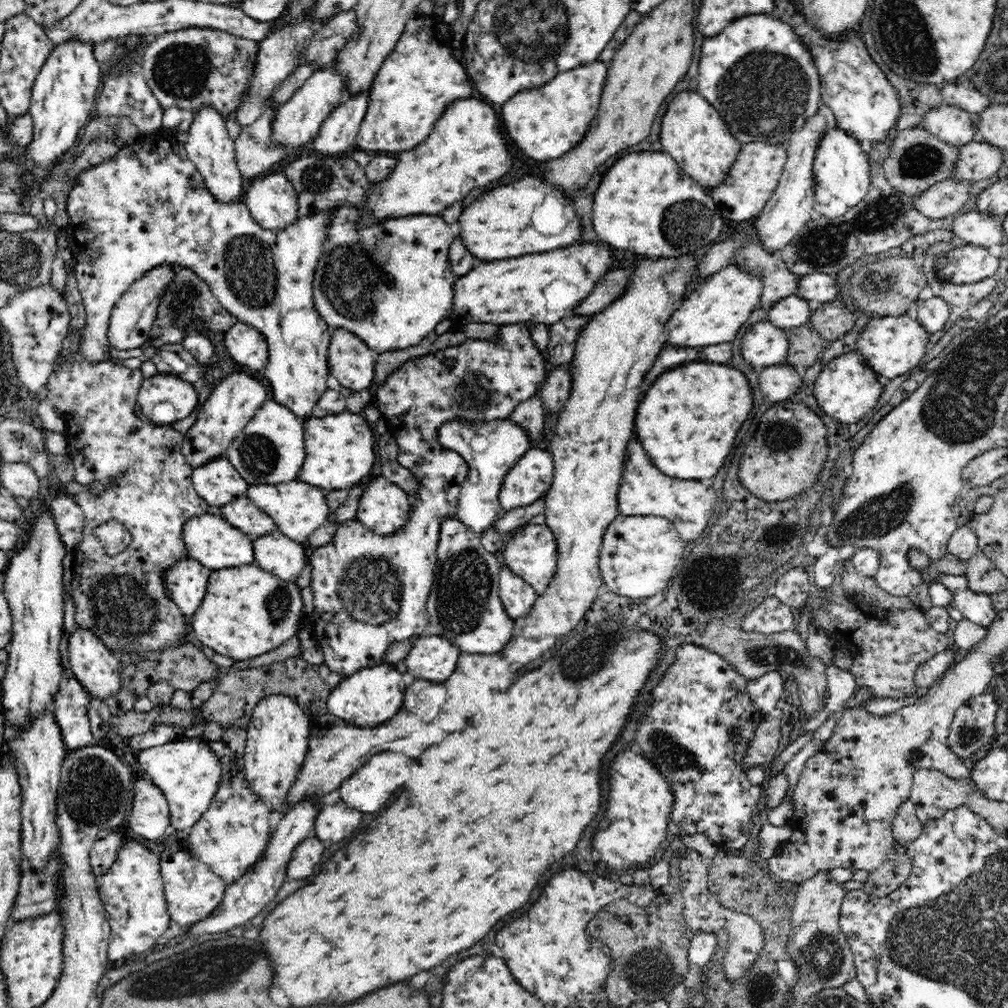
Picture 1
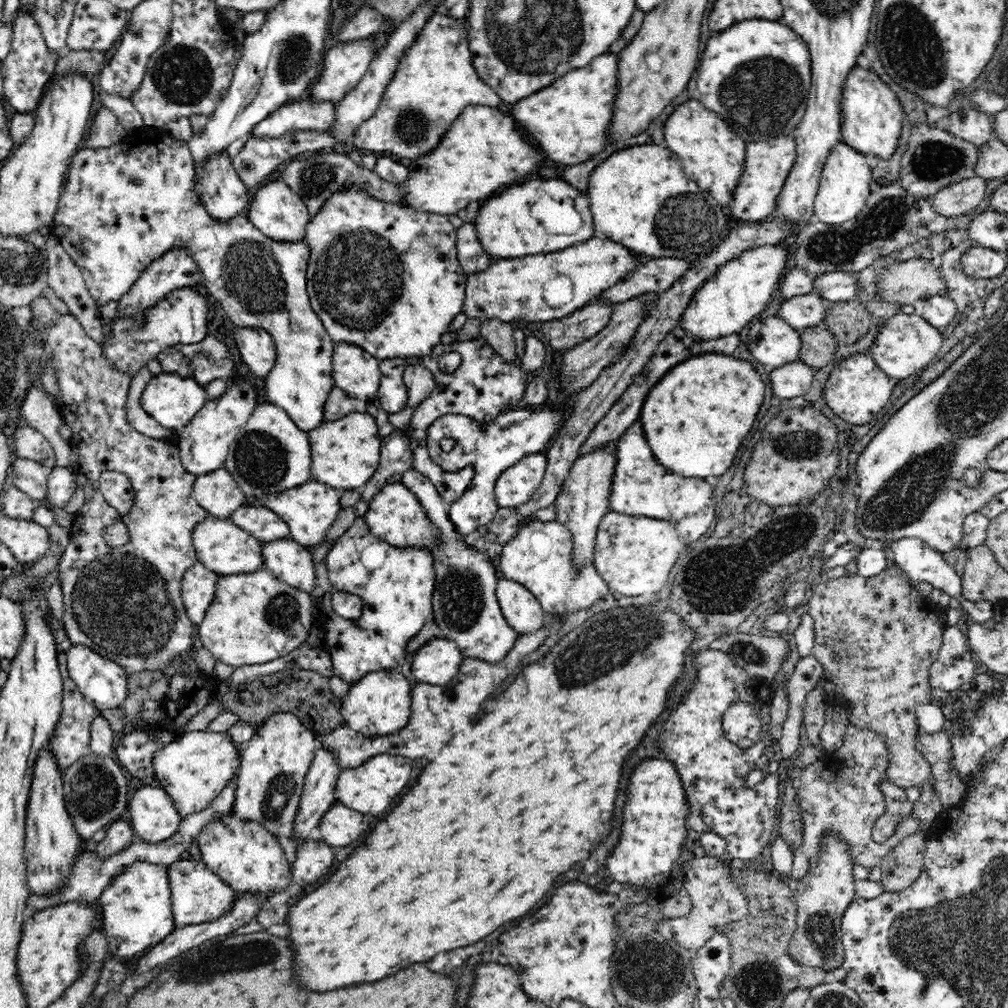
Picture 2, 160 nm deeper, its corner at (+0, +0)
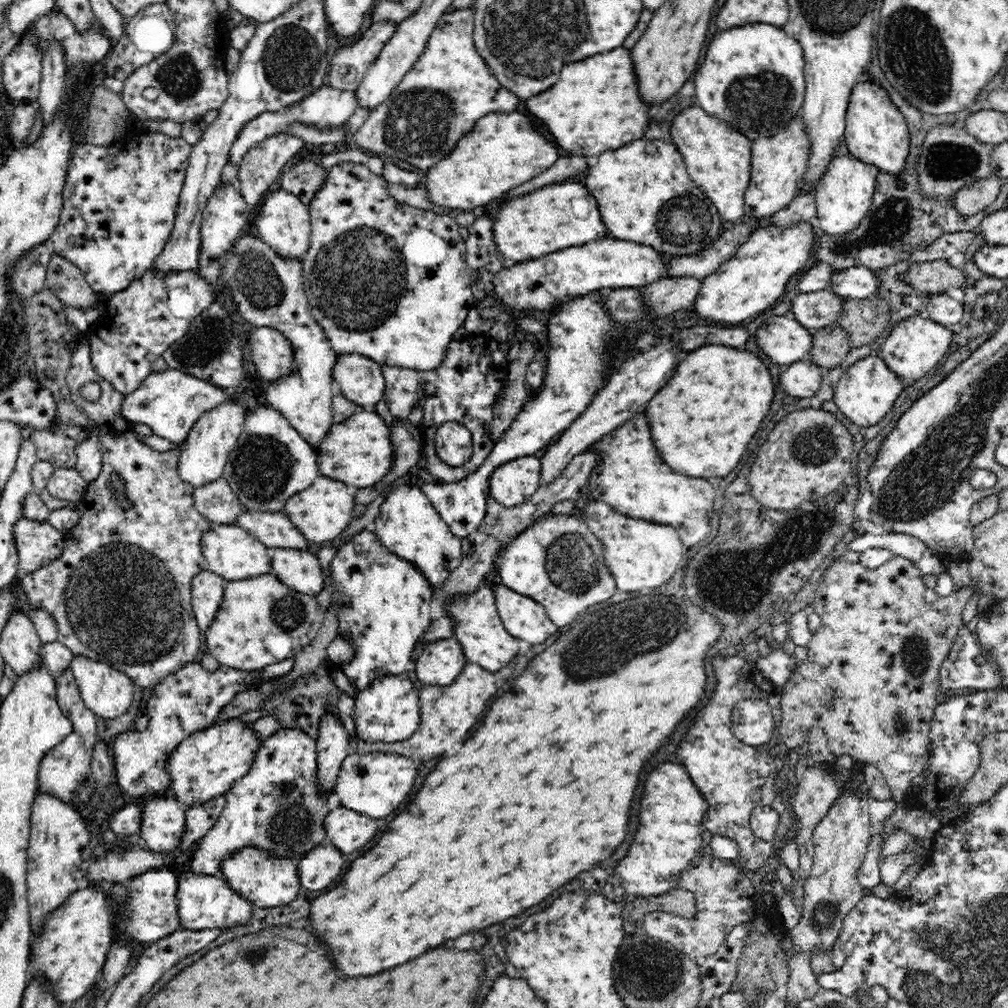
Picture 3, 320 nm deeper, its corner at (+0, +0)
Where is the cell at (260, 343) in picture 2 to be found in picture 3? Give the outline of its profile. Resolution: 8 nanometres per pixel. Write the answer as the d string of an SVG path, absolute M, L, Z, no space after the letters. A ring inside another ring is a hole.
M254 327L248 333L248 345L262 379L278 380L291 368L290 342L273 328Z

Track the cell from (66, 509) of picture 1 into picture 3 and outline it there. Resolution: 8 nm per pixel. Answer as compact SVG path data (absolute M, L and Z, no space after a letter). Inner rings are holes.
M57 467L48 479L46 490L58 500L76 502L82 500L89 481L84 480L80 473L72 467Z

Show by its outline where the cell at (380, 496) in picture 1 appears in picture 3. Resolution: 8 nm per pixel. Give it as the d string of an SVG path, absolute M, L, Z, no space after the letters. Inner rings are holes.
M394 486L381 504L375 519L376 538L402 560L412 561L420 568L430 584L442 584L460 566L462 560L461 537L456 536L448 523L442 520L429 498L418 487Z

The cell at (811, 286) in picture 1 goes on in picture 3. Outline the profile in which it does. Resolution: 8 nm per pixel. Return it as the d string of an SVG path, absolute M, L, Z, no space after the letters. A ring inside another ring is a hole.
M853 266L836 272L830 282L831 292L839 298L866 299L880 289L880 277L868 267Z

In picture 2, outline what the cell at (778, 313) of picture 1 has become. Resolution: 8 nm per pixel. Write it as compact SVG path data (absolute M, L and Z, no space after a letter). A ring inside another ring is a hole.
M818 294L794 296L782 302L778 316L796 330L821 326L826 316L824 299Z

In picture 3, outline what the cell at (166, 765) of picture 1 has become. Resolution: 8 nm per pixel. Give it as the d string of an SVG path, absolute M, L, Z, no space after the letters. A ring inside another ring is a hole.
M238 718L218 719L210 728L186 737L166 760L170 786L177 801L190 807L228 792L236 780L246 776L262 738L252 731L248 721Z

